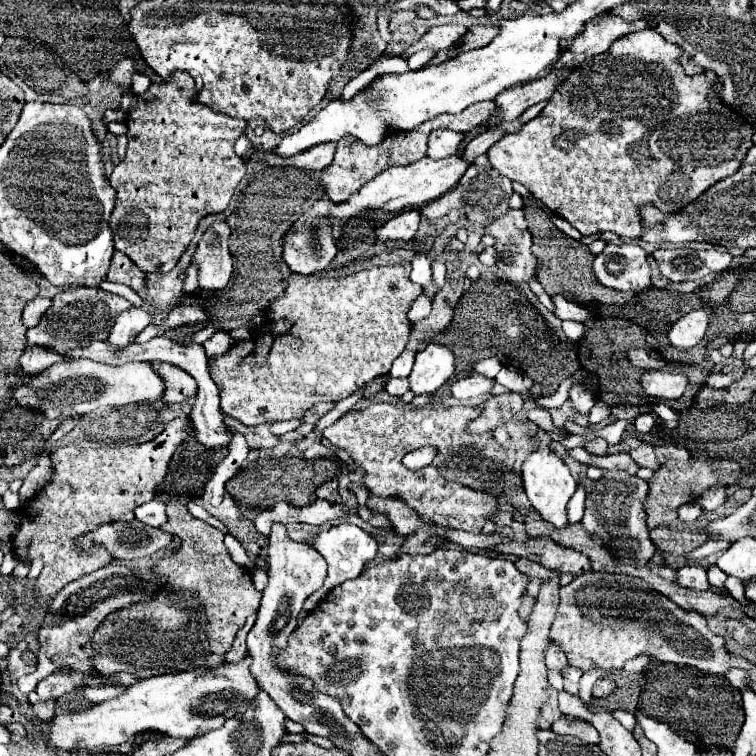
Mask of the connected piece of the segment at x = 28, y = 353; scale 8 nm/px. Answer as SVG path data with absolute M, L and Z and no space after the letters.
M29 347L21 357L21 367L29 377L35 377L59 361L63 361L63 355L59 353L51 353L43 347Z

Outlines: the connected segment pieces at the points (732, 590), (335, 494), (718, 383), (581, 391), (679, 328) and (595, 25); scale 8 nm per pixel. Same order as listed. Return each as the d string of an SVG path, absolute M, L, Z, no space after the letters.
M727 577L725 587L727 587L727 591L729 591L729 595L731 595L731 597L739 599L747 609L751 609L749 601L747 601L747 597L745 597L745 593L743 593L743 583L741 583L737 577Z
M335 479L323 483L321 487L317 487L315 493L317 493L319 499L327 499L331 503L341 503L341 495L339 495L339 487L337 487L337 481Z
M743 363L743 365L740 368L738 368L736 371L732 373L724 374L722 372L719 372L719 373L711 374L707 378L706 384L715 388L727 387L733 381L739 380L743 376L746 369L747 366L745 363Z
M584 383L574 386L569 394L572 407L579 413L589 413L595 404L595 398L586 389Z
M695 309L687 315L683 315L669 331L669 341L673 347L679 347L679 349L689 349L689 347L695 347L705 331L707 331L707 313L703 309Z
M605 11L585 25L585 31L579 33L579 37L575 37L571 47L563 51L563 57L559 59L557 67L573 69L587 57L605 53L611 47L611 43L617 41L619 37L625 37L635 31L645 31L645 29L651 29L651 23L647 19L627 21L611 11Z

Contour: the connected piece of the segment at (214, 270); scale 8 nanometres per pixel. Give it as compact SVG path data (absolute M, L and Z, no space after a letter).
M215 221L203 231L201 241L193 253L193 263L199 267L201 291L215 291L227 287L233 273L229 235L231 229L225 221Z

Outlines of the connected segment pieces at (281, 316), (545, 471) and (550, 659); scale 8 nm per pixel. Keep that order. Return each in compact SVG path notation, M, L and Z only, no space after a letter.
M399 263L399 265L379 265L379 267L371 267L371 269L363 269L359 273L347 275L347 277L337 277L337 279L329 279L329 277L317 277L317 275L299 275L299 273L291 273L287 279L287 287L285 291L273 299L265 311L265 321L257 327L251 327L251 339L235 339L233 345L229 347L227 353L211 357L209 359L209 371L213 381L219 387L221 393L221 409L227 417L233 417L237 421L241 421L243 425L255 427L267 421L283 421L283 419L295 419L295 417L303 417L303 413L307 409L311 409L313 405L321 403L321 401L341 401L349 395L353 395L361 385L373 381L379 375L389 373L391 363L401 355L401 351L405 349L409 335L411 335L411 323L407 319L407 313L413 305L413 301L423 293L423 287L413 283L409 279L411 273L411 265L409 263Z
M531 437L531 451L521 465L521 473L523 473L523 487L531 505L541 513L543 519L553 523L555 527L565 527L569 523L567 501L577 489L577 481L571 477L565 461L559 455L555 455L555 451L547 443Z
M549 639L549 645L545 649L545 663L549 669L557 669L557 671L561 671L567 665L565 651L559 649L559 645L553 645L551 639Z

